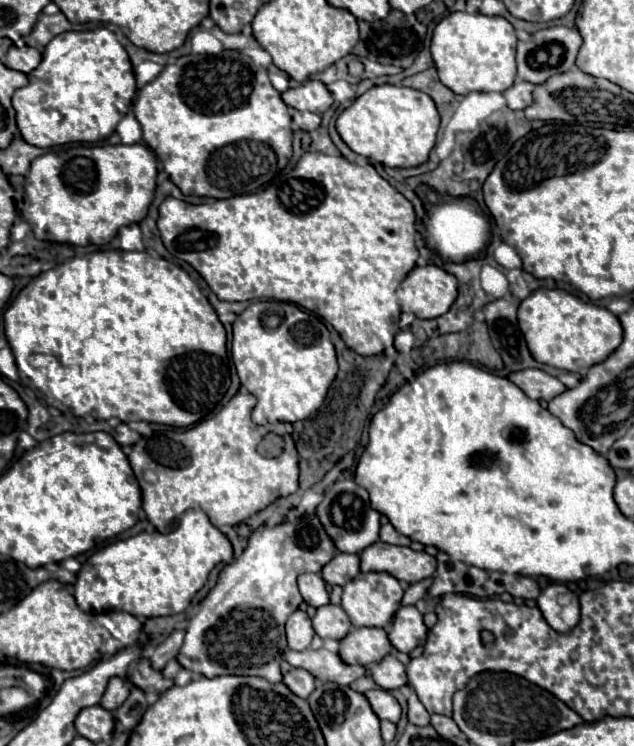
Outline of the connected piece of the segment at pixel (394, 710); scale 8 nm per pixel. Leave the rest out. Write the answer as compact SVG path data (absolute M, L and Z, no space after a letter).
M382 688L368 690L366 698L370 700L370 706L372 706L374 714L380 720L390 720L390 722L398 722L400 720L402 708L400 708L400 704L396 702L396 698L388 690L382 690Z

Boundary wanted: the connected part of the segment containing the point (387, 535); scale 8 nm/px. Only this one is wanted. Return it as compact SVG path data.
M384 524L380 528L380 540L388 542L388 544L396 544L396 546L410 546L410 542L412 542L408 536L398 534L392 524Z

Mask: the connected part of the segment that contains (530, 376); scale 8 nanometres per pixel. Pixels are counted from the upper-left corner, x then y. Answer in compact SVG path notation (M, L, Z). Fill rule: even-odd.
M520 370L508 376L532 400L550 402L554 396L566 392L566 386L544 370Z

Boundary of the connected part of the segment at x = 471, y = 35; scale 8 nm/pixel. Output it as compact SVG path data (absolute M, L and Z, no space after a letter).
M454 12L434 28L430 52L440 82L454 94L504 92L516 80L516 34L502 16Z

